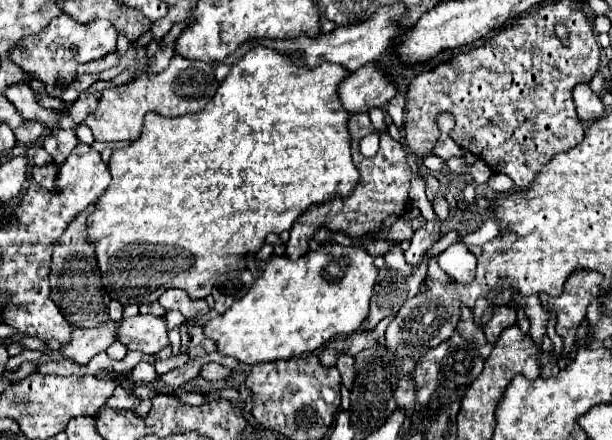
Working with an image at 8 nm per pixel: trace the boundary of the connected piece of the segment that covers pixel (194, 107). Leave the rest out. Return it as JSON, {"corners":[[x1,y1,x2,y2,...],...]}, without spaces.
{"corners":[[179,54,173,56,167,70,159,74,141,74,139,78,119,86,103,90,97,112,89,114,85,124,91,128,95,140,115,142,115,140,137,140,143,126,143,116,147,112,157,112,163,116,185,116,197,114,217,92,219,82,215,80,213,66,205,62,195,62]]}

